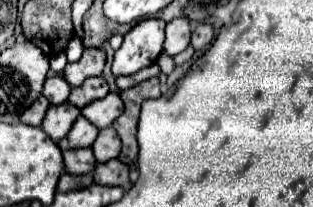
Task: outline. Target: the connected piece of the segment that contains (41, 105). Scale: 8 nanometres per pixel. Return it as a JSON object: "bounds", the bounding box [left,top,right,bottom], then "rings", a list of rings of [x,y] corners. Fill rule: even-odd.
{"bounds":[21,96,49,126],"rings":[[[39,96],[37,102],[33,102],[33,106],[29,106],[29,110],[25,110],[25,114],[21,114],[21,122],[29,124],[29,126],[41,126],[47,108],[49,108],[49,100],[45,96]]]}

